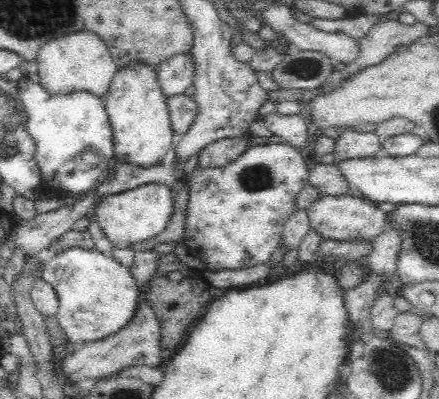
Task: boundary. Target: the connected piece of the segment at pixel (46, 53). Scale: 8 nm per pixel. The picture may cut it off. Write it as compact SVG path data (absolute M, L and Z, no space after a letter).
M89 31L69 33L46 42L39 50L37 66L39 67L38 76L41 78L40 84L52 96L87 90L90 94L104 97L118 69L105 41Z

